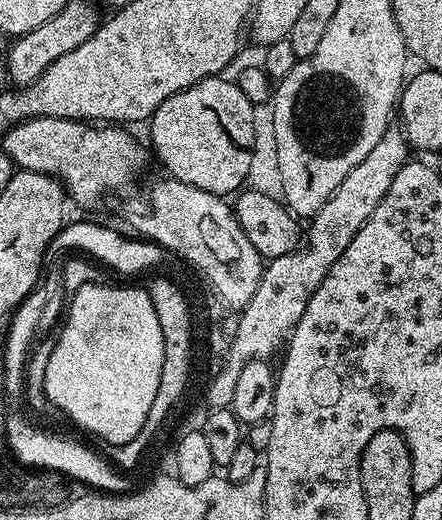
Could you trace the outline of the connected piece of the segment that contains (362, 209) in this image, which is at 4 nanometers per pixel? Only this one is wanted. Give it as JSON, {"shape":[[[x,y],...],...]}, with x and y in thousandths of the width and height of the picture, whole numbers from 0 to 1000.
{"shape":[[[900,242],[878,244],[862,271],[844,279],[835,302],[826,302],[826,310],[817,310],[817,317],[808,317],[808,325],[799,325],[799,333],[790,333],[790,340],[781,340],[771,356],[762,356],[753,379],[744,379],[744,387],[726,394],[722,408],[701,415],[704,438],[692,438],[683,473],[667,485],[611,500],[597,512],[581,563],[563,571],[563,587],[538,608],[534,648],[516,673],[505,713],[477,725],[466,738],[471,785],[520,785],[545,710],[554,710],[554,702],[563,702],[563,694],[575,690],[611,692],[622,665],[631,658],[633,665],[667,635],[667,627],[681,617],[681,602],[690,602],[699,587],[699,571],[717,563],[726,540],[735,540],[762,494],[771,494],[771,487],[790,479],[790,463],[808,456],[812,442],[835,425],[844,402],[853,402],[853,394],[862,394],[862,387],[880,371],[889,340],[898,340],[905,325],[923,313],[921,290],[925,292],[921,262]]]}

